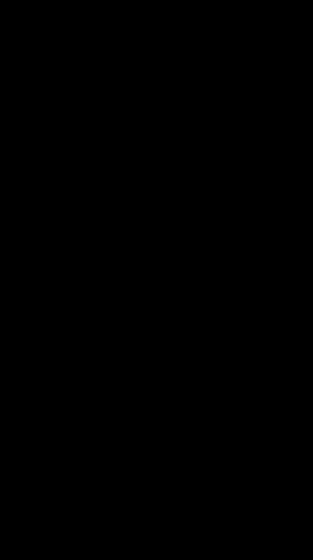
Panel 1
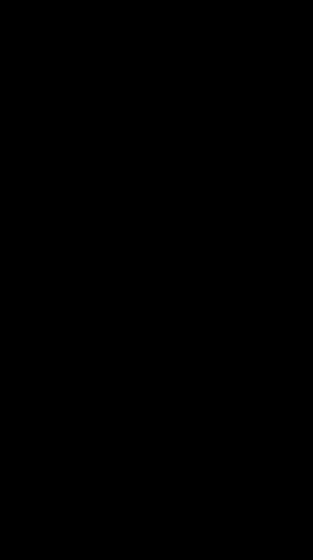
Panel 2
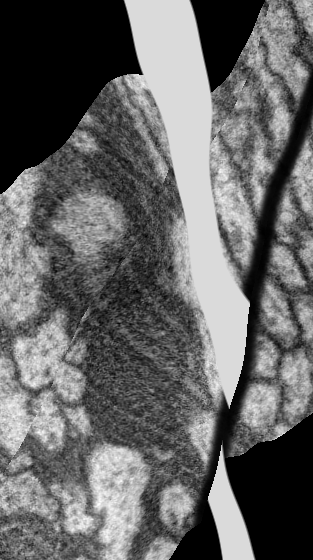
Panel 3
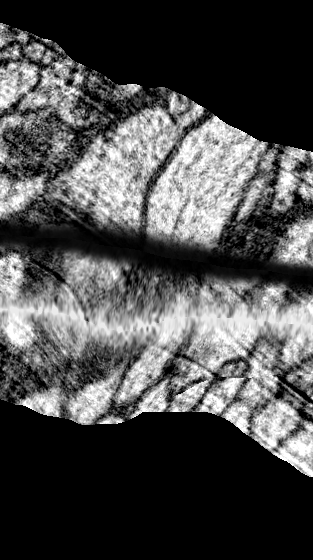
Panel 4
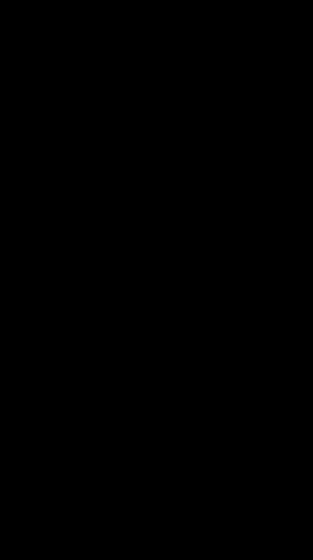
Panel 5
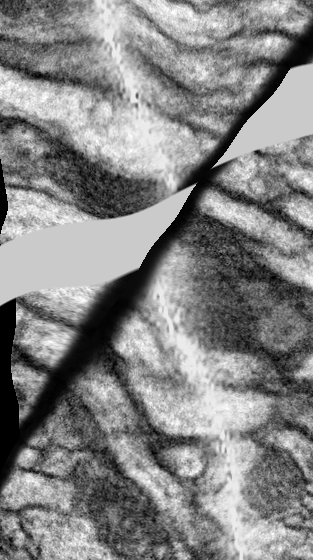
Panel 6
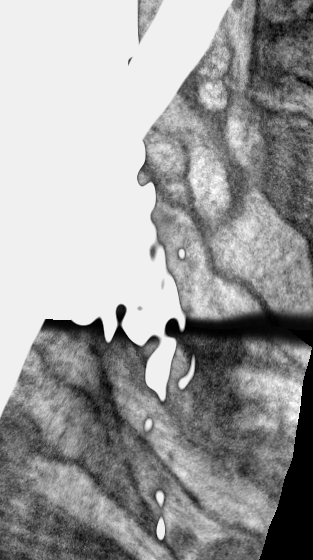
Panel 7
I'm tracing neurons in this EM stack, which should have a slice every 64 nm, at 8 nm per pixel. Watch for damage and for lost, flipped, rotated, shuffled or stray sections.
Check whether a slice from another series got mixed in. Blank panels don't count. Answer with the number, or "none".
none

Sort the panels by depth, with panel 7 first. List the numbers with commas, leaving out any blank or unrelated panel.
7, 4, 6, 3

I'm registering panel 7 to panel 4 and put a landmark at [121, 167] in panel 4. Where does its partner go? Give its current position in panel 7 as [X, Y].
[281, 266]

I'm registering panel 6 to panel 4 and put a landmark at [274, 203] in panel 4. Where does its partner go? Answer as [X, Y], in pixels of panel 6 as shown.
[72, 179]

